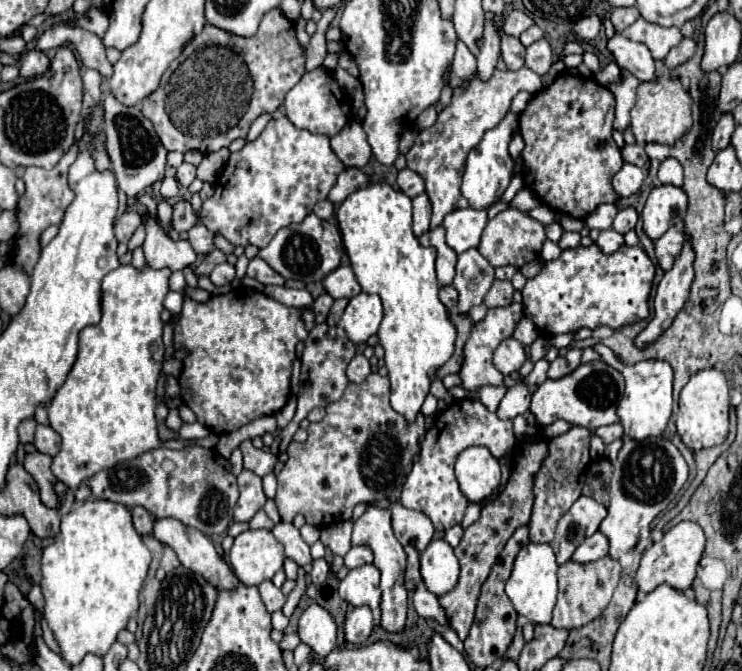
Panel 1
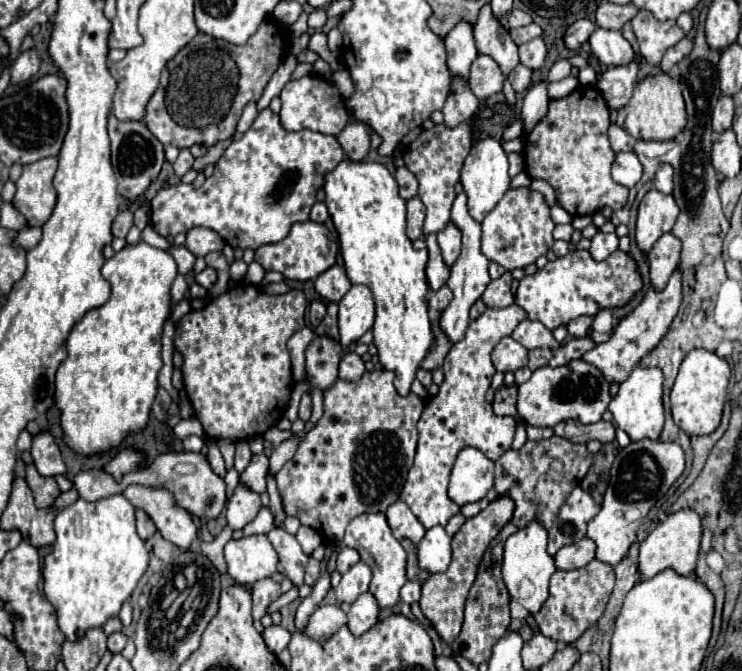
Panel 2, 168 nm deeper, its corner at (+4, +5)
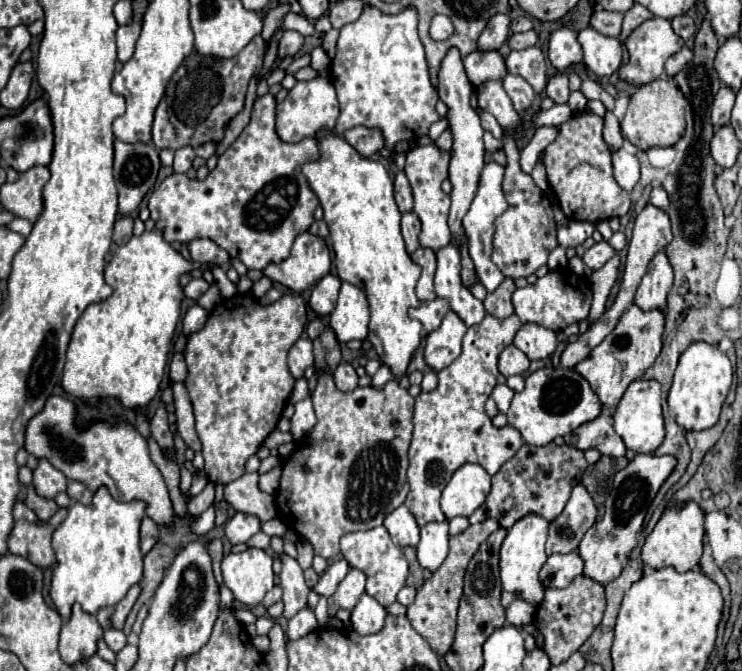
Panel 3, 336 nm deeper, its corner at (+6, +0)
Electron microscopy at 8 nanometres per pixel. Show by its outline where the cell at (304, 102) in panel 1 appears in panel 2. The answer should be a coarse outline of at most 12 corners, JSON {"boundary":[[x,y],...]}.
{"boundary":[[318,75],[280,93],[286,131],[338,135],[348,113],[342,95]]}

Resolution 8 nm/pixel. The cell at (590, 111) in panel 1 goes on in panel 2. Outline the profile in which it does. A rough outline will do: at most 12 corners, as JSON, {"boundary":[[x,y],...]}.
{"boundary":[[578,85],[524,135],[524,169],[572,217],[622,209],[610,111]]}

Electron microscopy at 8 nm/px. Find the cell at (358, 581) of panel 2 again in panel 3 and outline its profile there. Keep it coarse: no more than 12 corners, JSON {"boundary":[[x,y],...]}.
{"boundary":[[350,568],[334,592],[334,604],[352,610],[364,594],[364,572]]}

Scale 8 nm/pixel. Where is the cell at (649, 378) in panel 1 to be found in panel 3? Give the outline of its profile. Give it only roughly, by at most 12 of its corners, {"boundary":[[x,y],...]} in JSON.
{"boundary":[[634,380],[614,414],[626,448],[652,454],[664,440],[660,384]]}

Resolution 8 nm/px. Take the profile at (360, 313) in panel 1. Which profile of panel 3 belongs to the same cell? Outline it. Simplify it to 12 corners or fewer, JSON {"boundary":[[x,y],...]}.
{"boundary":[[342,282],[330,326],[340,342],[368,336],[370,310],[358,286]]}

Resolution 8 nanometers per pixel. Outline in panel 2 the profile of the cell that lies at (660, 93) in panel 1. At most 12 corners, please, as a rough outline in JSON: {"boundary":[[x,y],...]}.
{"boundary":[[642,79],[626,105],[634,139],[670,141],[686,125],[680,81]]}

